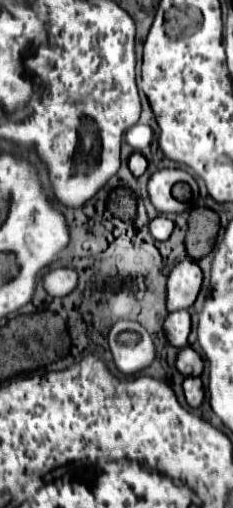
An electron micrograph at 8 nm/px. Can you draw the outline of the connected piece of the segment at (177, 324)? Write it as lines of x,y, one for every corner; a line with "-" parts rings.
186,310
170,312
164,320
164,332
172,346
176,346
176,348
186,346
188,334
190,334
190,314

